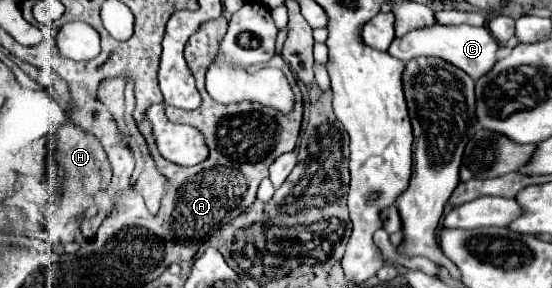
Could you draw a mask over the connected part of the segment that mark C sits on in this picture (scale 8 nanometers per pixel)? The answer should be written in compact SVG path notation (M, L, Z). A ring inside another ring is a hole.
M430 25L422 29L414 29L406 33L404 37L396 37L392 45L388 47L388 53L404 63L416 57L438 57L442 61L448 61L450 65L466 71L472 79L482 77L486 69L494 65L498 59L498 41L490 37L490 31L486 27L470 27L470 25Z

